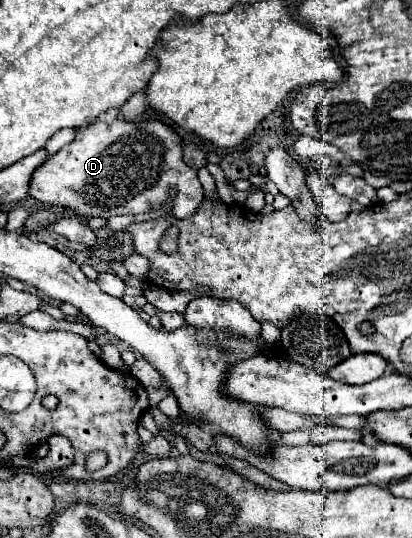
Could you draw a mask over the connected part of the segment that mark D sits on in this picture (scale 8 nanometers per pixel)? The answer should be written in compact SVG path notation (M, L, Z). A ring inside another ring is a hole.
M114 120L108 126L104 122L94 122L86 128L80 128L70 144L62 146L56 154L46 158L30 178L28 196L48 206L62 206L82 216L98 216L106 220L120 214L142 214L150 210L160 210L166 202L172 202L174 206L170 210L170 216L182 220L190 218L198 210L204 198L204 190L198 182L196 170L182 162L182 140L174 132L174 128L166 126L160 120L146 120L138 124ZM172 188L178 190L174 198L168 196Z

